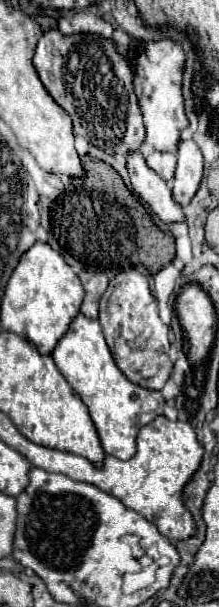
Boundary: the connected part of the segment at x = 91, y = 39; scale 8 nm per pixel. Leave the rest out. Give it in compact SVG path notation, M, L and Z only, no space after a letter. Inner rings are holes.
M48 30L38 40L38 48L34 54L34 66L40 74L42 84L50 92L50 96L72 116L74 120L74 132L78 136L88 138L94 146L108 154L122 154L126 156L128 150L138 150L144 142L144 122L142 112L138 106L138 98L134 94L132 86L132 68L128 60L118 54L112 40L98 36L98 34L70 34L64 36L60 30Z

